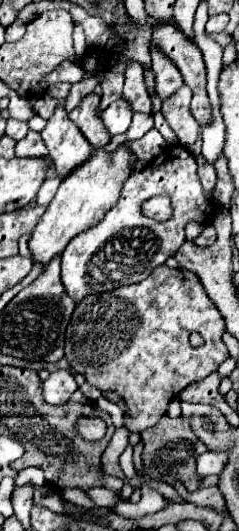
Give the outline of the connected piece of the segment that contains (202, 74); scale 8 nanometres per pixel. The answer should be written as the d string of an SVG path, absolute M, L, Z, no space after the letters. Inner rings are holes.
M154 24L150 50L158 48L166 58L174 60L184 82L192 88L192 116L204 126L212 118L208 94L206 94L206 66L198 44L188 38L174 24Z

